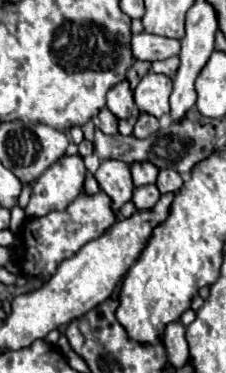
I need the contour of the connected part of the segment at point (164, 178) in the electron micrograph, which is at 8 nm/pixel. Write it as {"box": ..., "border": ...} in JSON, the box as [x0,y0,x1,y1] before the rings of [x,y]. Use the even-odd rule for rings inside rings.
{"box":[156,170,182,194],"border":[[[162,170],[162,172],[158,174],[156,188],[160,190],[160,194],[176,192],[180,186],[182,186],[182,178],[178,176],[178,172],[174,172],[174,170]]]}

